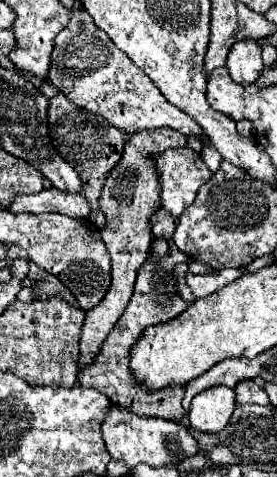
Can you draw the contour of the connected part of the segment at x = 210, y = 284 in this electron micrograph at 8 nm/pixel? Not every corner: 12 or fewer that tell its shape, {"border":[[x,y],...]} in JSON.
{"border":[[244,268],[212,270],[198,276],[186,272],[186,284],[196,298],[208,296],[238,280]]}

